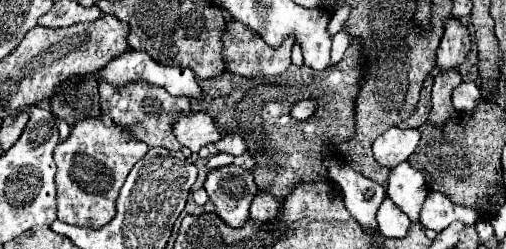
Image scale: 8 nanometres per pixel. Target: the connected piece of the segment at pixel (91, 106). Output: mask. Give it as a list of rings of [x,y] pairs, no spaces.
[[[94,74],[72,76],[58,86],[50,98],[50,110],[56,118],[66,120],[70,126],[82,118],[100,116],[98,82]]]

